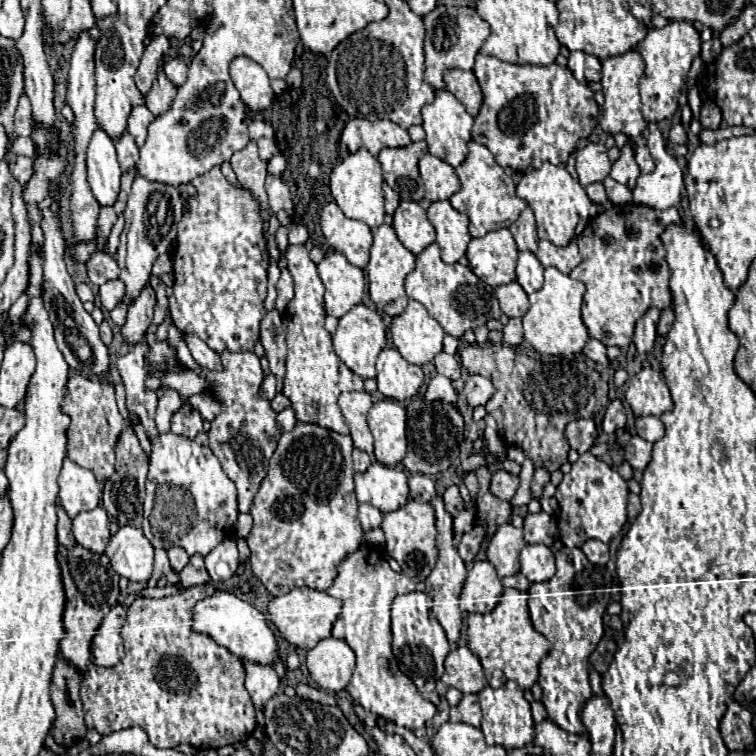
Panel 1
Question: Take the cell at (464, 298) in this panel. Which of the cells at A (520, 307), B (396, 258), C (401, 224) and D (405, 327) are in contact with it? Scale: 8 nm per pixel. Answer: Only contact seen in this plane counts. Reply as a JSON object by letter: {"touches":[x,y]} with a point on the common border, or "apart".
{"A":{"touches":[497,301]},"B":{"touches":[407,275]},"C":{"touches":[424,249]},"D":{"touches":[429,314]}}

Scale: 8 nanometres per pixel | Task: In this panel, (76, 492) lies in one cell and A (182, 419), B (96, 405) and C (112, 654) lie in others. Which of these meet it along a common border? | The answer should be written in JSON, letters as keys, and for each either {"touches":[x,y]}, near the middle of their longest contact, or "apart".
{"A":"apart","B":{"touches":[86,468]},"C":"apart"}

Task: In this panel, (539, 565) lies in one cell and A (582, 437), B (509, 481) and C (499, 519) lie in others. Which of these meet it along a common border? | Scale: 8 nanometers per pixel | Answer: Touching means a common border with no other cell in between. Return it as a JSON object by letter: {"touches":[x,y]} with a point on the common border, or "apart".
{"A":"apart","B":"apart","C":"apart"}

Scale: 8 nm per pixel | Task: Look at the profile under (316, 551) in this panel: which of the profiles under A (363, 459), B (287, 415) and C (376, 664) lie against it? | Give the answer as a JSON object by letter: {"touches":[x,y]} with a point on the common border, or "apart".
{"A":{"touches":[352,461]},"B":{"touches":[290,429]},"C":{"touches":[339,566]}}

